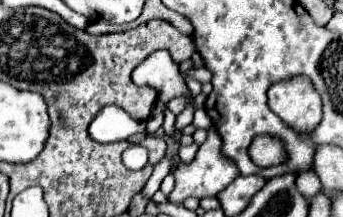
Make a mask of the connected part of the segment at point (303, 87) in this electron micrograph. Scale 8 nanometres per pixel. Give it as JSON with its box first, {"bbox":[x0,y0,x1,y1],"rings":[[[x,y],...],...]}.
{"bbox":[269,78,321,134],"rings":[[[291,78],[289,82],[279,82],[269,88],[269,108],[295,132],[311,134],[321,122],[321,96],[309,84],[309,78]]]}

